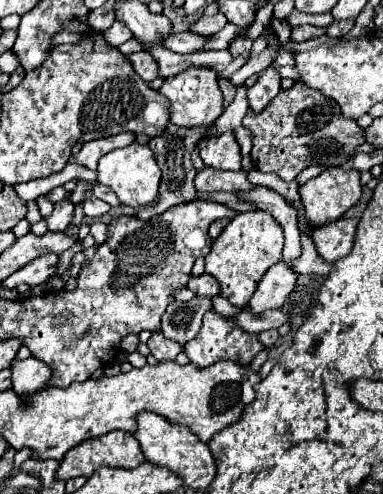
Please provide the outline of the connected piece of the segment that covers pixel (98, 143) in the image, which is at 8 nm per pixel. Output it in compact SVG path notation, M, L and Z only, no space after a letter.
M119 133L119 135L111 135L111 137L105 137L105 139L95 139L95 141L89 141L81 147L81 153L77 157L73 157L75 163L79 165L85 165L87 169L97 169L97 161L99 157L103 157L105 153L117 149L117 147L127 147L135 141L135 135L133 133Z

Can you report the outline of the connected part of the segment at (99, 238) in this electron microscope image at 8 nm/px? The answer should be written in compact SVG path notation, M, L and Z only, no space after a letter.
M101 222L93 223L93 225L90 226L90 234L93 235L95 243L101 245L101 243L107 239L108 227Z

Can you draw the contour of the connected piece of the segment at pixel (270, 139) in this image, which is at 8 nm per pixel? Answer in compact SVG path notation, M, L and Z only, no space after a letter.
M301 81L281 91L261 113L247 109L243 127L253 133L251 161L255 169L277 173L283 181L293 181L311 165L345 165L355 157L357 147L365 143L365 129L359 127L355 119L345 117L333 99L327 99L321 91Z

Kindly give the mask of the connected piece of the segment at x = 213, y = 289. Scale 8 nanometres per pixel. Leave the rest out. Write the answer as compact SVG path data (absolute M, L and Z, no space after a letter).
M209 273L191 277L189 283L187 283L187 289L191 289L197 297L213 297L213 295L219 295L219 283Z

